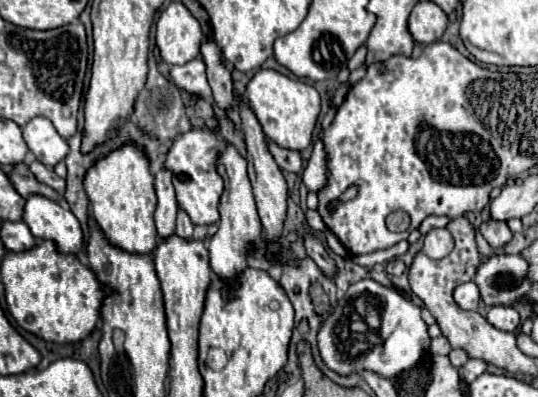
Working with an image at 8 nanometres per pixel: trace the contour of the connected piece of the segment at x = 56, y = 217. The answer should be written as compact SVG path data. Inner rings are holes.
M30 194L24 204L22 220L36 238L54 240L64 254L76 254L82 248L82 228L76 216L46 196Z

